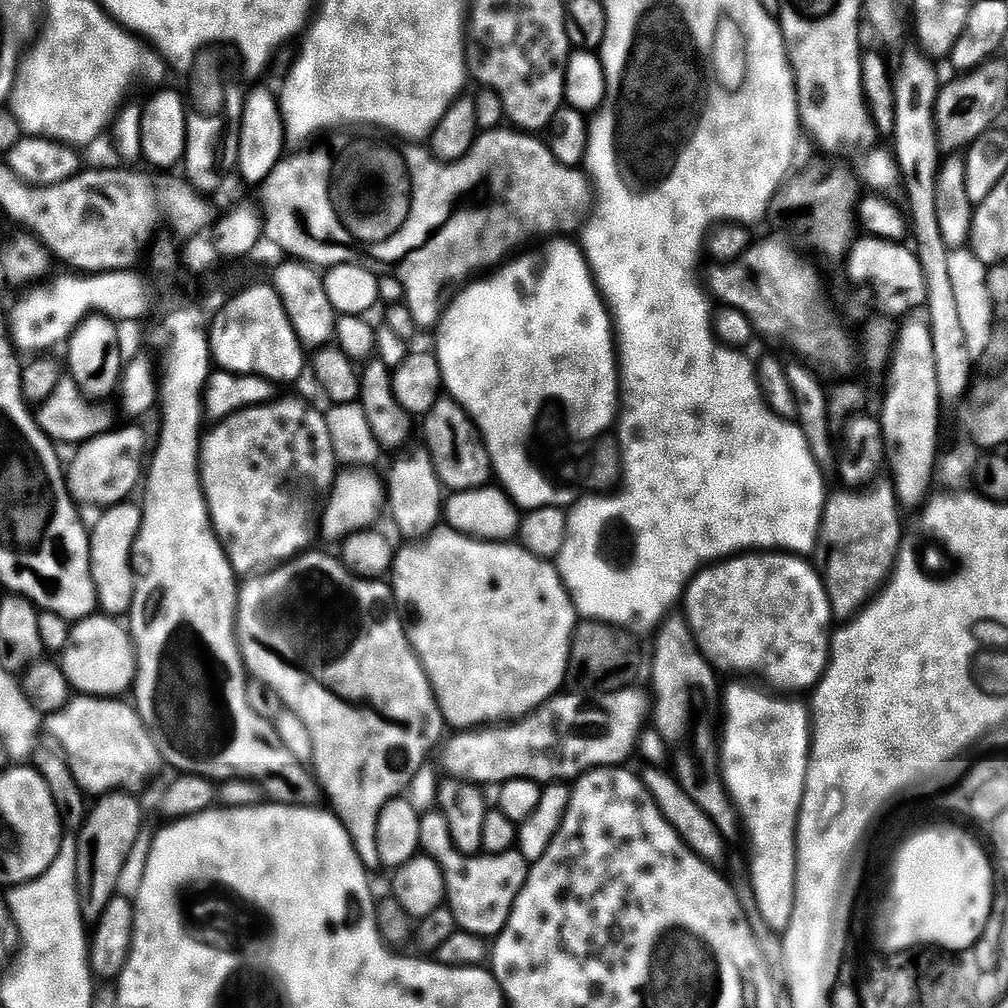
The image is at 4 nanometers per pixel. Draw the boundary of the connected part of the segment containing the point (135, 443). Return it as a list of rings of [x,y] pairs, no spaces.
[[[118,428],[103,436],[96,436],[75,449],[76,457],[72,465],[67,465],[66,475],[68,489],[77,505],[97,504],[97,509],[103,510],[113,504],[125,503],[135,488],[137,491],[146,464],[144,432],[140,428]]]

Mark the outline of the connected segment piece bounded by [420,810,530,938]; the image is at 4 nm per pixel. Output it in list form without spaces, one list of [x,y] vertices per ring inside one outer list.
[[[432,810],[432,812],[425,811],[423,815],[421,815],[420,846],[423,855],[434,858],[442,870],[444,881],[446,882],[446,890],[448,891],[446,908],[447,911],[452,911],[452,916],[456,919],[455,927],[459,929],[459,931],[469,932],[475,936],[485,938],[495,938],[499,936],[500,931],[506,926],[506,922],[514,910],[514,902],[518,898],[518,894],[522,890],[522,886],[528,877],[530,864],[529,861],[525,860],[524,855],[518,850],[513,850],[511,852],[503,852],[497,856],[487,854],[465,856],[464,853],[456,849],[456,844],[450,834],[450,826],[439,810]]]

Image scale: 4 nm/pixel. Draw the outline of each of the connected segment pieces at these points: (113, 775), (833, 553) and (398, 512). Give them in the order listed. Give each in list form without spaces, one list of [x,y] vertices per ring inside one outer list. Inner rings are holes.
[[[80,694],[68,701],[63,712],[53,712],[47,717],[48,732],[57,740],[55,743],[62,749],[62,755],[67,760],[78,786],[84,789],[85,793],[105,794],[136,790],[134,788],[139,784],[146,783],[151,776],[156,776],[160,772],[162,749],[156,737],[148,731],[147,724],[135,707],[131,703],[123,704],[124,702],[120,698]]]
[[[884,482],[881,488],[876,487],[839,490],[824,501],[819,543],[828,547],[828,561],[822,567],[822,575],[833,617],[840,622],[860,615],[872,603],[877,593],[888,583],[896,566],[896,558],[902,551],[902,509],[896,499],[896,490],[888,482]]]
[[[420,450],[417,456],[404,456],[392,464],[386,475],[387,505],[392,506],[392,520],[408,542],[428,539],[434,529],[441,527],[446,512],[446,489],[434,470],[434,462],[427,451]]]

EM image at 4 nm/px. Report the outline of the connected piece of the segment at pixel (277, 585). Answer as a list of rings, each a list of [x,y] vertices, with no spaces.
[[[308,550],[295,558],[273,567],[271,570],[252,574],[248,580],[239,585],[238,599],[236,601],[236,640],[240,644],[240,653],[244,659],[245,669],[259,683],[270,686],[282,698],[285,709],[294,713],[310,730],[310,736],[314,742],[314,775],[322,789],[325,797],[332,799],[331,811],[342,822],[342,826],[350,834],[354,850],[364,867],[369,870],[381,867],[380,855],[378,854],[378,818],[380,811],[389,804],[391,800],[403,797],[404,792],[412,784],[412,779],[420,772],[420,767],[428,760],[432,747],[441,743],[440,735],[446,732],[444,716],[440,713],[440,707],[436,701],[436,695],[432,684],[416,657],[416,652],[408,641],[408,630],[405,621],[400,621],[401,609],[396,602],[396,596],[391,587],[383,579],[364,579],[357,576],[347,567],[343,559],[327,556],[324,552]]]

